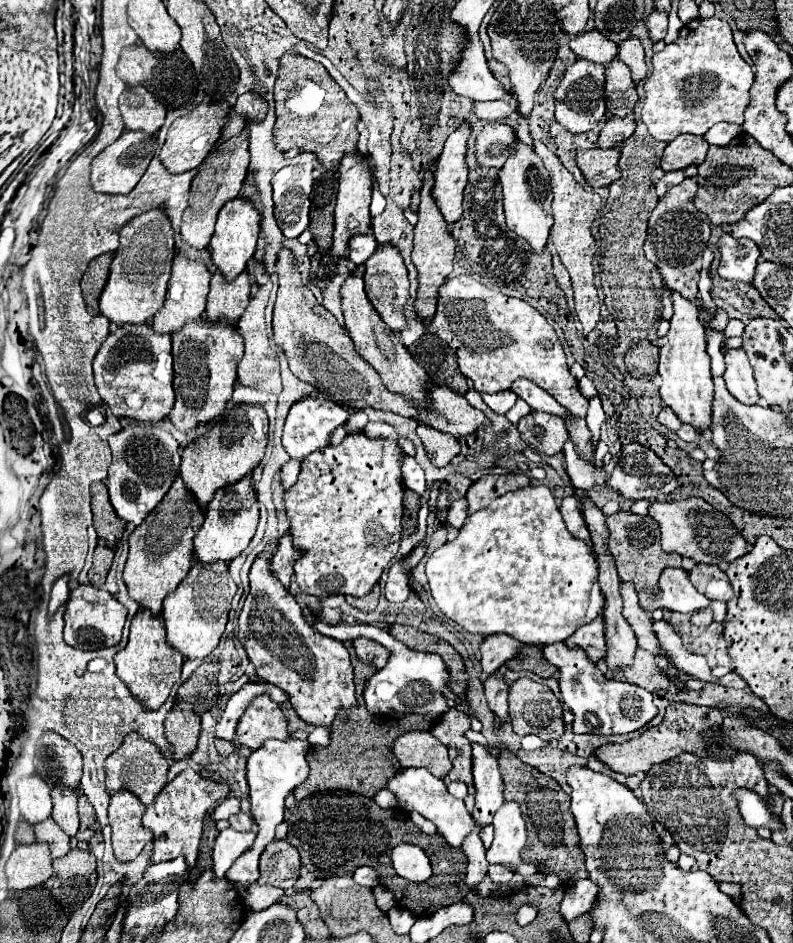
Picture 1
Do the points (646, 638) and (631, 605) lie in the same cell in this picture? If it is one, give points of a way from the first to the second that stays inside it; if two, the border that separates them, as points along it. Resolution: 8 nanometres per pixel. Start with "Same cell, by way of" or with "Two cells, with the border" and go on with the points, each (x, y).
Same cell, by way of (637, 622)

